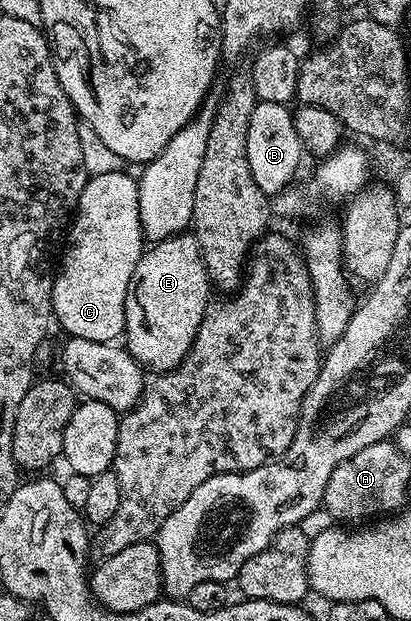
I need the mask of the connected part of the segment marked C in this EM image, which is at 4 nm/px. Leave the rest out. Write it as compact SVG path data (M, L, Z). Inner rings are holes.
M128 171L89 177L66 233L64 262L61 265L59 262L54 273L52 312L55 324L60 324L68 337L115 342L124 332L130 275L134 275L134 267L138 267L138 259L145 248L146 238L138 211L137 178L131 177Z

